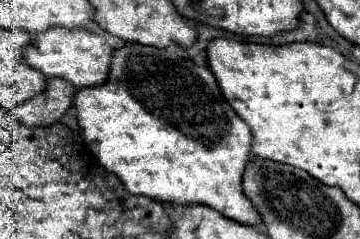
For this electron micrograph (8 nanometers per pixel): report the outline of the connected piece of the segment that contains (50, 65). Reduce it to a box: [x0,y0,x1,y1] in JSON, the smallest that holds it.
[24,27,114,87]

